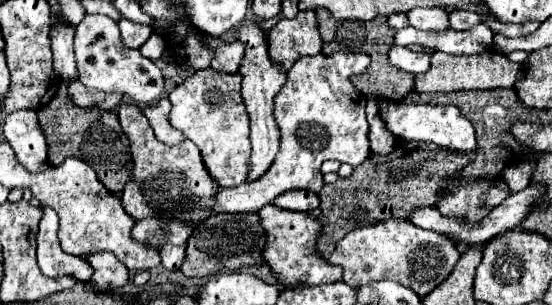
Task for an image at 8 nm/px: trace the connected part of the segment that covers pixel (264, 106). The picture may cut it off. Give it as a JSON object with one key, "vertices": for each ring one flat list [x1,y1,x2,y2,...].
{"vertices":[[242,23,238,31,238,39,246,45,244,61,240,67,242,75,242,99,246,103,246,111,250,115,250,141,252,141,252,155,250,155,250,167,248,167,248,177,246,183,260,179,272,165,278,153,280,145,280,129,274,119,274,97,286,83,286,73,278,69,270,57,268,57,268,45,262,29,256,23]]}

